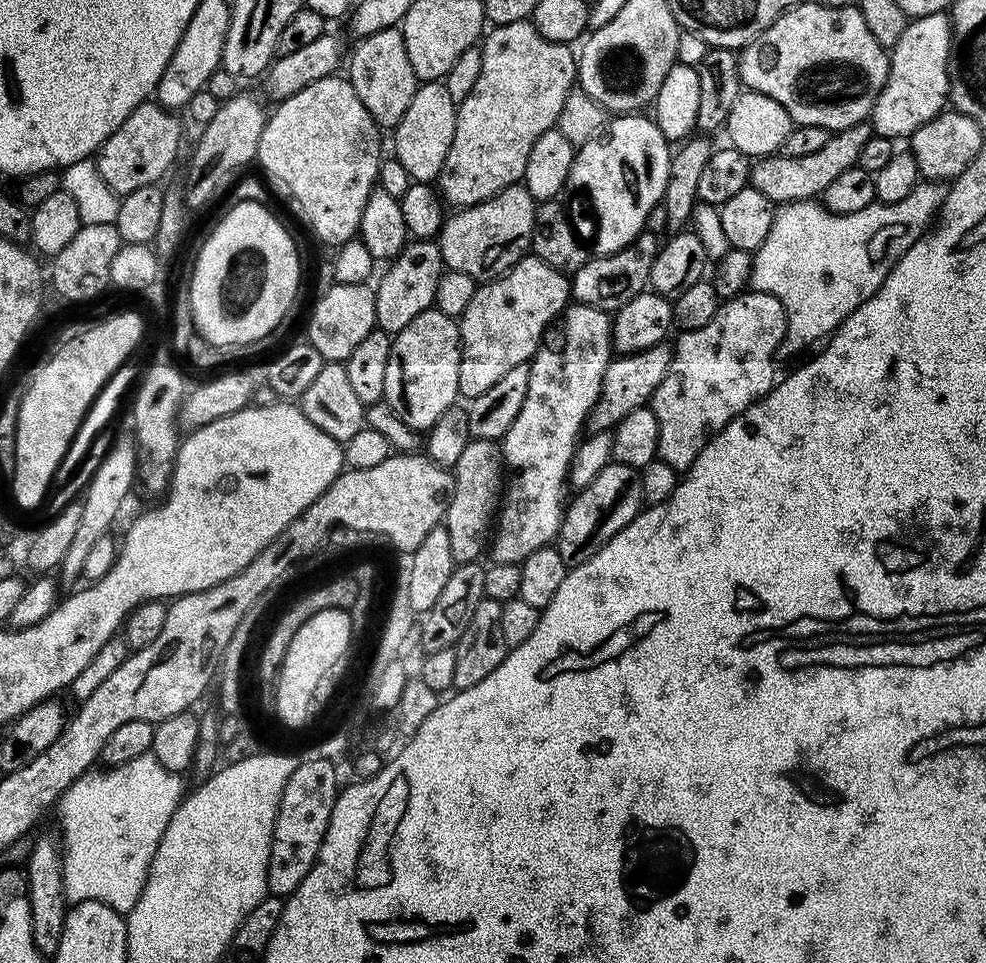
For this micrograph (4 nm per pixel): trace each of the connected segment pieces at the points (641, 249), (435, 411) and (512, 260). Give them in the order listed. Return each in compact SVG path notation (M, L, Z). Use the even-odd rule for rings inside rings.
M643 231L622 250L605 256L593 255L582 267L570 276L570 296L575 303L594 306L603 312L614 314L630 298L638 298L649 287L650 266L660 253L661 241L657 233Z
M436 307L427 308L406 330L395 333L392 336L392 349L390 350L390 362L386 366L386 390L384 399L406 422L406 426L417 430L427 430L450 410L450 406L457 403L460 396L460 387L458 386L458 366L460 365L460 326L453 317L442 314Z
M519 184L507 187L498 195L492 196L474 207L459 209L452 214L456 216L449 215L438 233L440 253L445 265L451 271L470 274L470 278L474 278L477 282L496 280L505 272L509 272L523 256L529 255L534 234L535 205L536 201L529 194L527 188Z

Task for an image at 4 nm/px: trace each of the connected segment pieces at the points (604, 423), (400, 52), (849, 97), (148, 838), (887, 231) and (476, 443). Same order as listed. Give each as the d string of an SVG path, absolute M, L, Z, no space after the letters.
M665 342L625 356L617 355L612 359L602 378L600 397L596 399L588 415L587 431L589 433L611 432L618 422L622 422L622 418L626 418L626 414L645 407L651 401L654 390L662 386L662 378L666 378L670 370L672 349L673 345Z
M399 27L387 28L373 36L363 37L357 44L360 45L352 52L352 65L346 72L347 79L351 80L358 98L362 98L362 106L366 106L377 125L384 130L395 129L418 87L406 55L402 31Z
M797 3L795 8L783 12L765 32L760 32L738 52L740 83L745 89L761 92L777 100L791 118L793 125L822 126L835 134L843 128L863 124L871 117L872 107L886 86L889 53L870 34L866 18L859 7L838 7Z
M149 754L117 763L109 772L93 770L66 789L58 801L58 813L64 827L64 895L69 901L97 900L121 914L131 912L144 889L162 834L186 795L186 787L180 780L183 779L177 773L166 770L162 762Z
M810 199L781 204L775 209L770 234L766 234L766 242L762 242L752 257L750 284L755 291L778 298L786 310L788 332L780 344L781 357L792 356L810 347L815 340L831 337L855 308L860 308L862 302L879 290L902 254L906 254L906 250L910 250L910 246L914 246L914 242L933 227L938 216L935 207L908 207L903 203L875 202L854 213L834 213L829 212L823 203Z
M488 439L468 441L452 469L452 498L449 500L444 519L455 565L475 563L480 558L483 548L485 551L498 510L497 504L504 482L503 472L502 450L495 441Z

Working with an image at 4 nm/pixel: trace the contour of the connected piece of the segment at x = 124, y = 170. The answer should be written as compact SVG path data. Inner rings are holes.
M158 102L140 104L106 138L94 159L98 166L98 174L102 174L106 186L123 198L142 186L150 186L160 182L168 172L168 167L176 160L180 152L180 120L175 111L163 108Z

